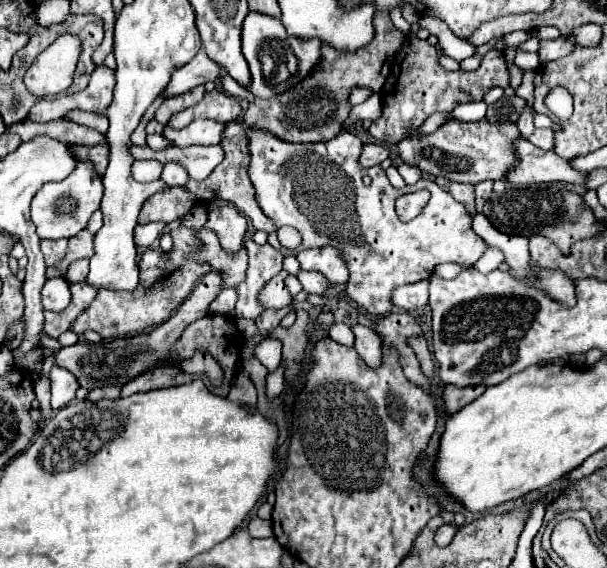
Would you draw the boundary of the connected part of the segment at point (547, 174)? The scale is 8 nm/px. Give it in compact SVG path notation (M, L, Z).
M526 139L516 141L516 151L520 155L520 163L506 175L506 181L518 183L524 187L538 183L586 183L588 173L582 175L570 167L570 159L558 157L554 151L544 151L534 147Z

